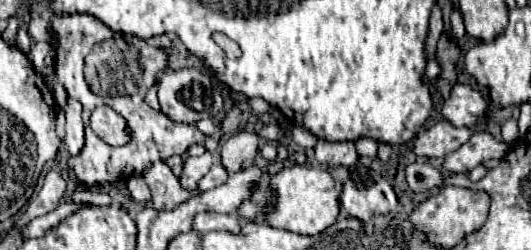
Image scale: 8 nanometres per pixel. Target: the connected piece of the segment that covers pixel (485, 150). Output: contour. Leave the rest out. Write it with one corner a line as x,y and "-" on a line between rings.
486,131
472,133
470,141
456,149
454,153
446,155
444,169
450,173
468,173
476,165
480,165
486,159
502,159
508,151
508,145
502,141
496,141

